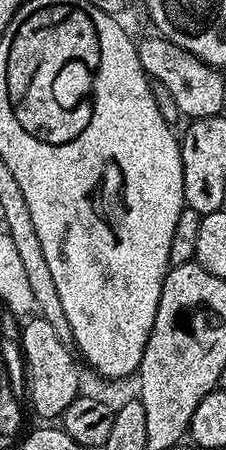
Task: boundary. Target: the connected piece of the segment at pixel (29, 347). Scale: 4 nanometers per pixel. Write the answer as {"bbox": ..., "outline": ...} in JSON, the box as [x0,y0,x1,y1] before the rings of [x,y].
{"bbox":[19,315,82,419],"outline":[[[39,315],[23,322],[19,330],[19,342],[24,359],[27,404],[30,409],[32,404],[33,411],[40,417],[59,419],[66,411],[66,407],[70,407],[70,403],[74,403],[74,399],[82,393],[80,373],[76,370],[77,358],[73,350],[66,343],[62,343],[62,339],[58,339],[54,327],[50,327],[50,323],[46,323],[46,319]]]}

